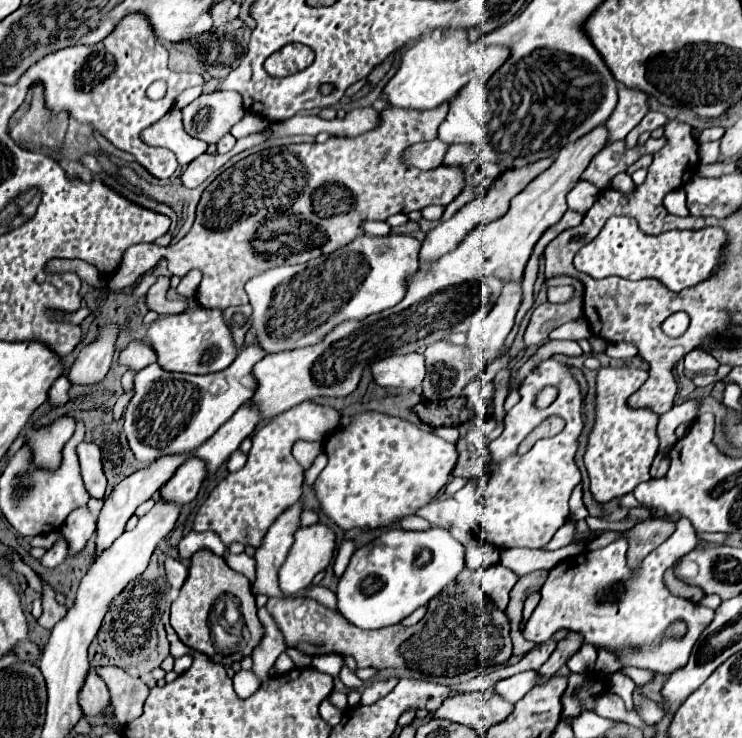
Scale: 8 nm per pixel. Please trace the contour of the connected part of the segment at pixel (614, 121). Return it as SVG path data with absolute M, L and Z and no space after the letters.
M620 88L618 96L620 96L618 106L614 108L612 116L606 122L606 130L608 130L608 142L606 144L610 144L612 140L624 140L628 136L628 132L648 112L648 96L644 92Z

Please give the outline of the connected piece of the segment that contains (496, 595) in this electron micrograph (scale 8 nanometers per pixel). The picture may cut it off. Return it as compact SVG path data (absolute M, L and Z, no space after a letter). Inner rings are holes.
M497 564L488 569L480 568L480 570L474 571L465 568L457 576L456 582L463 585L466 580L472 584L479 584L495 605L504 611L509 602L509 592L518 579L519 576L514 572L501 564Z

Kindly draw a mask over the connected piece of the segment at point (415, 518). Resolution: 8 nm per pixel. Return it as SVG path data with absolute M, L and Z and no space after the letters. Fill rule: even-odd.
M416 514L402 518L399 521L399 524L403 529L412 531L422 531L431 528L431 525L427 520Z

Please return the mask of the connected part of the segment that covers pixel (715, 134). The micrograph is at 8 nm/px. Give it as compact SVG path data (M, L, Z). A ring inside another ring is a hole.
M712 126L712 128L706 128L706 130L702 130L702 132L700 132L698 142L700 142L700 144L704 144L704 142L717 141L722 138L722 134L724 134L724 128L722 128L722 126Z

